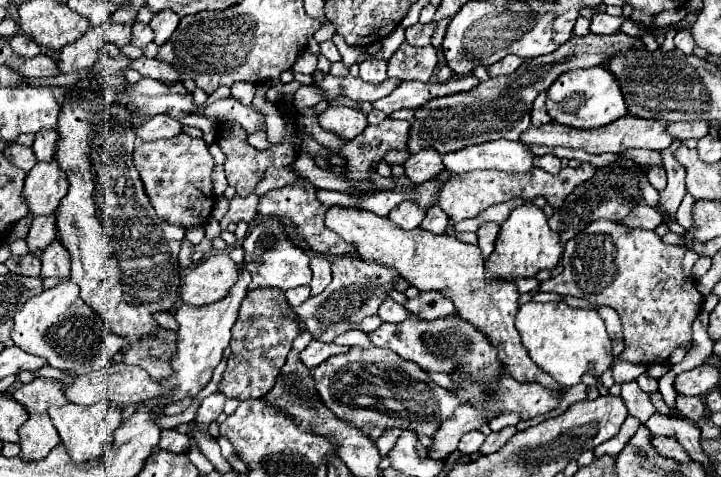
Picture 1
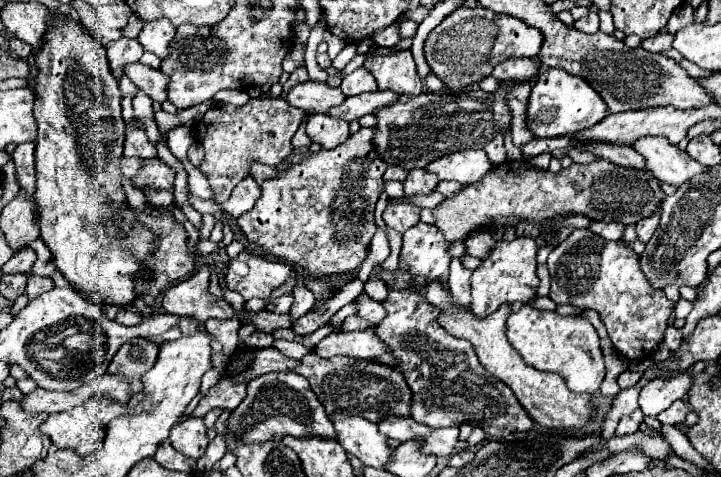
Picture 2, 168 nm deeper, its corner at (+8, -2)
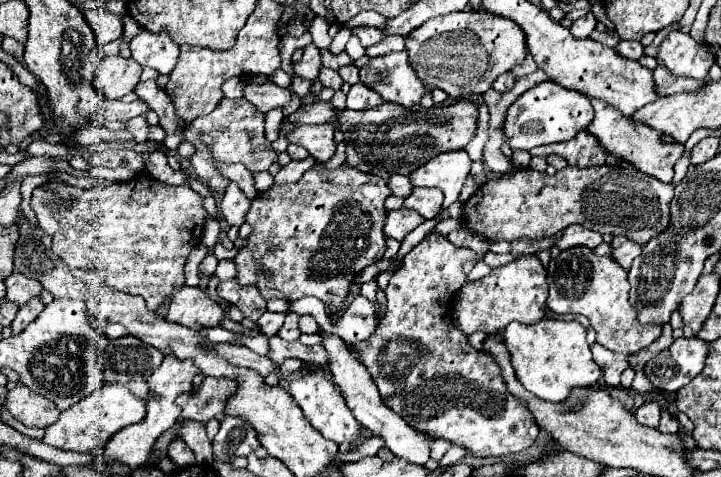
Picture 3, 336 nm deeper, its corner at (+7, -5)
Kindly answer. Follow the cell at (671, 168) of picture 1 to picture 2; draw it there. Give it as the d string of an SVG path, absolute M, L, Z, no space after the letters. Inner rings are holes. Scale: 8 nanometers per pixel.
M660 208L648 218L648 220L640 220L640 224L636 224L636 230L638 230L638 238L642 240L642 242L648 242L652 236L654 236L654 232L656 232L656 224L660 222Z

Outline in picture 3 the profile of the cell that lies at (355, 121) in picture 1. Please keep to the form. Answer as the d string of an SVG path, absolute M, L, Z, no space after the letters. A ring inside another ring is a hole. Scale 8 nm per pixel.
M323 123L323 125L305 125L305 127L295 127L293 131L287 133L289 143L301 145L309 151L311 157L315 157L319 163L329 161L335 155L335 139L333 139L333 125Z

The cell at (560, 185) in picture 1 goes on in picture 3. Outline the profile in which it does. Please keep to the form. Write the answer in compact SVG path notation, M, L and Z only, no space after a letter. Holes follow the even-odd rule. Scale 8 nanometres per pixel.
M601 165L601 167L587 167L587 169L565 167L557 171L553 177L549 177L547 173L533 171L529 167L517 167L511 177L485 183L477 189L477 193L465 203L463 223L469 231L475 231L487 239L505 239L509 243L521 237L529 237L529 239L553 237L567 225L577 223L597 233L623 235L627 239L633 239L635 243L645 245L649 239L653 239L657 233L669 227L671 199L673 199L673 185L665 185L653 179L651 175L637 171L631 165Z

